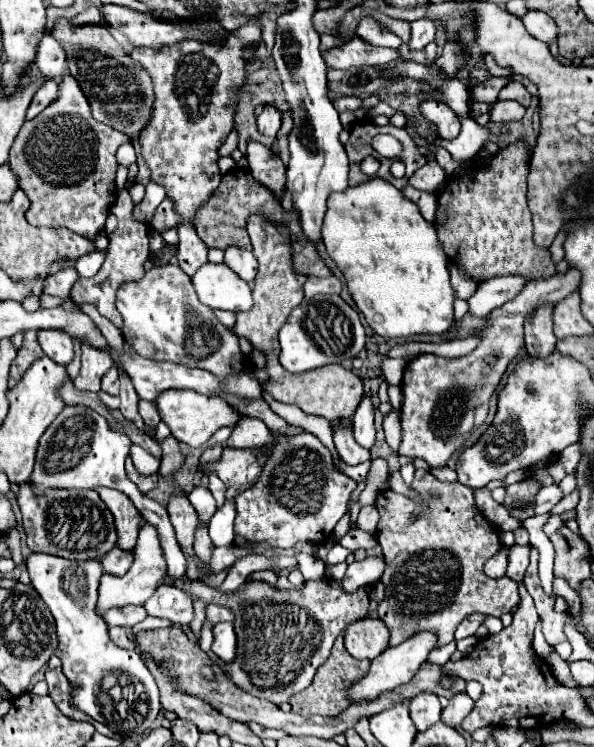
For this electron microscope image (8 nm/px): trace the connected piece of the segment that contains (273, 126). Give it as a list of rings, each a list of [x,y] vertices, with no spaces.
[[[266,105],[258,117],[258,131],[266,137],[276,137],[280,129],[280,121],[282,121],[280,111],[274,105]]]

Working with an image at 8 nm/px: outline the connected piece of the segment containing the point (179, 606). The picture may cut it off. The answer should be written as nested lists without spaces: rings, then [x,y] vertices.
[[[160,585],[144,603],[148,615],[166,617],[172,623],[190,623],[194,619],[194,599],[172,585]]]

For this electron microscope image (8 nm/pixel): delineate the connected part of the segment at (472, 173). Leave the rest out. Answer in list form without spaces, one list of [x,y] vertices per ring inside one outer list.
[[[516,141],[514,145],[500,149],[490,161],[474,161],[476,165],[468,169],[466,179],[446,181],[438,195],[434,229],[440,245],[444,253],[478,283],[506,275],[522,275],[524,279],[534,281],[556,273],[548,249],[536,249],[532,245],[532,219],[526,205],[528,161],[528,143]]]

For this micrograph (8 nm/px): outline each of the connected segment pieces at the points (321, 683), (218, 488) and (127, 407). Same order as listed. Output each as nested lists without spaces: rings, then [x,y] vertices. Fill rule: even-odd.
[[[336,639],[334,647],[332,647],[332,655],[326,659],[324,665],[318,667],[316,675],[314,675],[314,681],[308,689],[296,693],[288,703],[292,707],[292,713],[298,713],[298,715],[304,715],[304,717],[312,717],[312,715],[324,715],[324,717],[336,717],[340,715],[346,707],[348,707],[348,701],[344,701],[344,689],[348,689],[348,685],[352,681],[358,681],[360,675],[364,675],[368,671],[368,665],[370,661],[368,659],[354,659],[346,647],[344,647],[344,641],[342,639]]]
[[[211,473],[208,478],[208,489],[212,491],[212,495],[214,495],[214,499],[216,499],[216,507],[220,509],[220,507],[222,507],[222,503],[226,501],[226,499],[224,499],[224,493],[226,493],[226,485],[222,483],[222,479],[220,479],[215,473]]]
[[[120,373],[120,411],[126,419],[134,421],[138,429],[142,429],[142,417],[138,413],[138,393],[128,379],[128,373]]]

